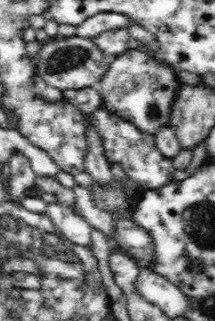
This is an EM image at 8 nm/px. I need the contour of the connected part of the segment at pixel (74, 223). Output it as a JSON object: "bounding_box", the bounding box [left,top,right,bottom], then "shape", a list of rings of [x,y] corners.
{"bounding_box":[46,202,92,246],"shape":[[[54,202],[46,207],[46,214],[59,228],[59,235],[71,240],[73,244],[89,246],[92,227],[79,215],[75,215],[67,205]]]}

